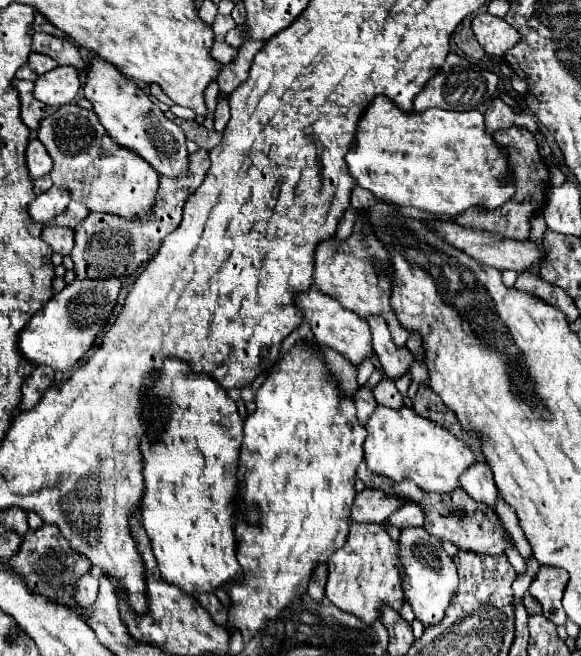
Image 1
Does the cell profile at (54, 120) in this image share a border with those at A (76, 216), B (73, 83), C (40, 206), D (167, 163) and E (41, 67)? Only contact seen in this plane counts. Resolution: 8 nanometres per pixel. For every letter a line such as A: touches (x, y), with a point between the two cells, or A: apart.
A: touches (83, 204)
B: touches (64, 105)
C: touches (66, 189)
D: touches (122, 145)
E: apart

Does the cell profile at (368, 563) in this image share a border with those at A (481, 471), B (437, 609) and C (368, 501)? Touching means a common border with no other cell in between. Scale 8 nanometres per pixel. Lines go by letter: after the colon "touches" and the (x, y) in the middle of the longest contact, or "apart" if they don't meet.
A: apart
B: touches (400, 570)
C: touches (366, 522)

